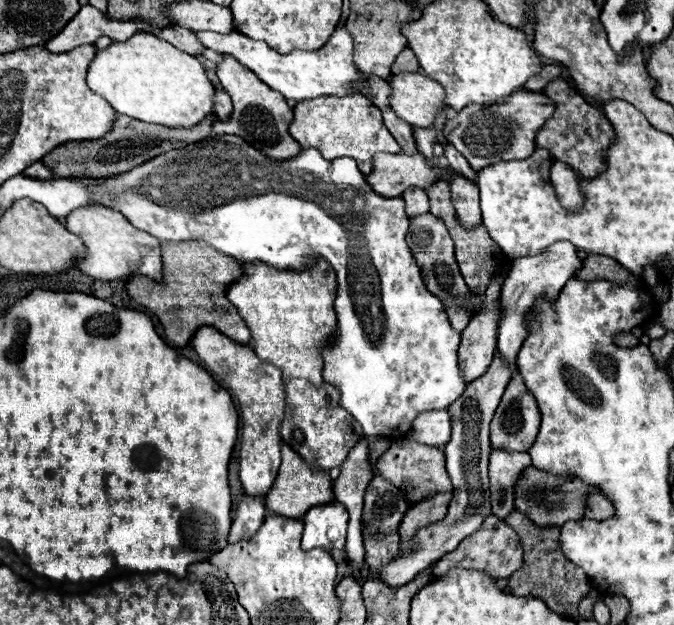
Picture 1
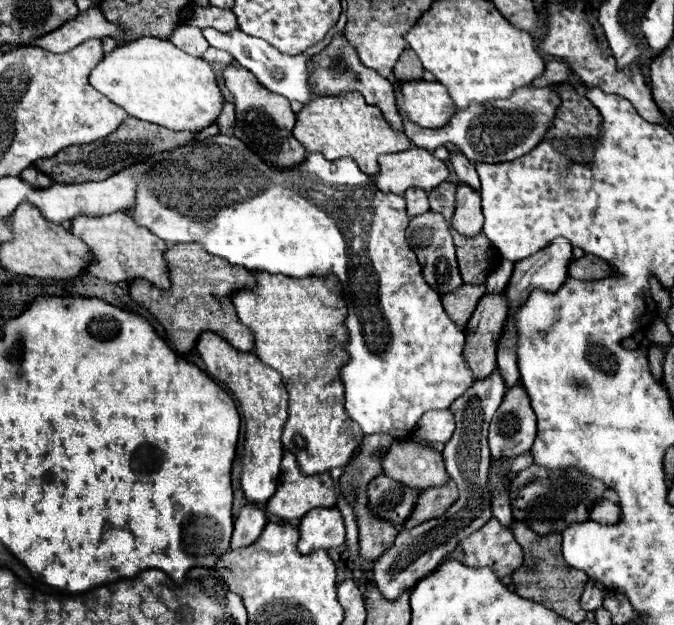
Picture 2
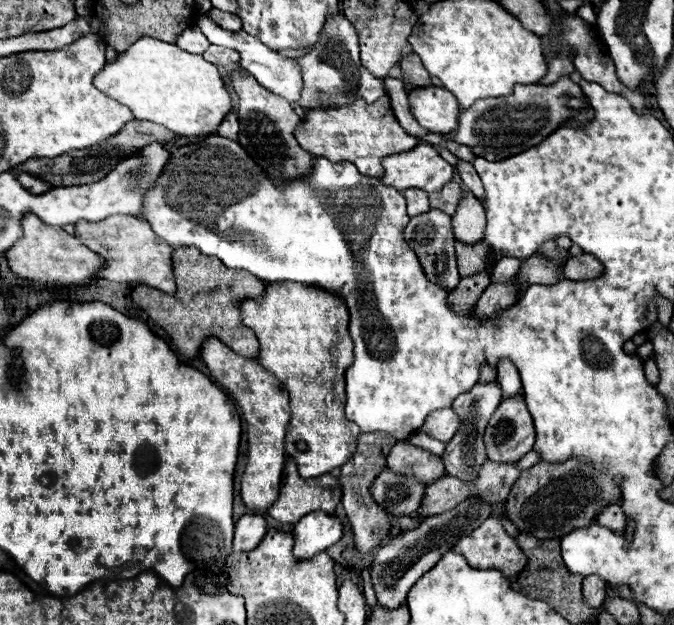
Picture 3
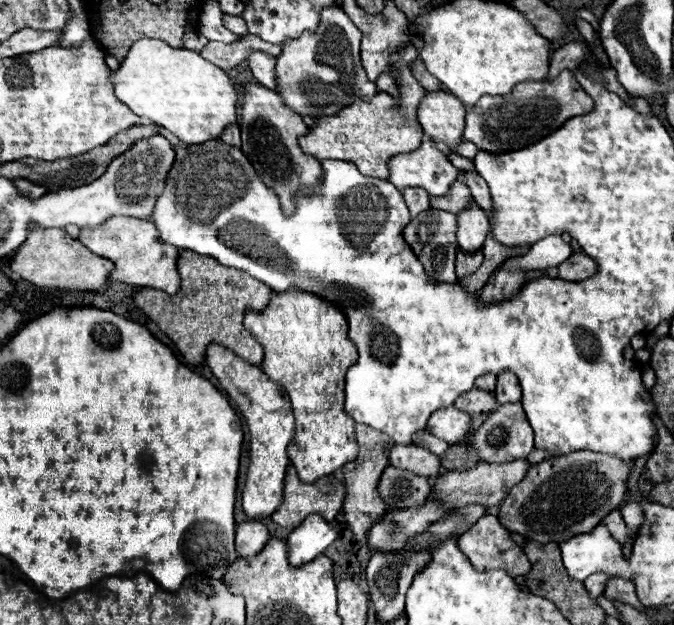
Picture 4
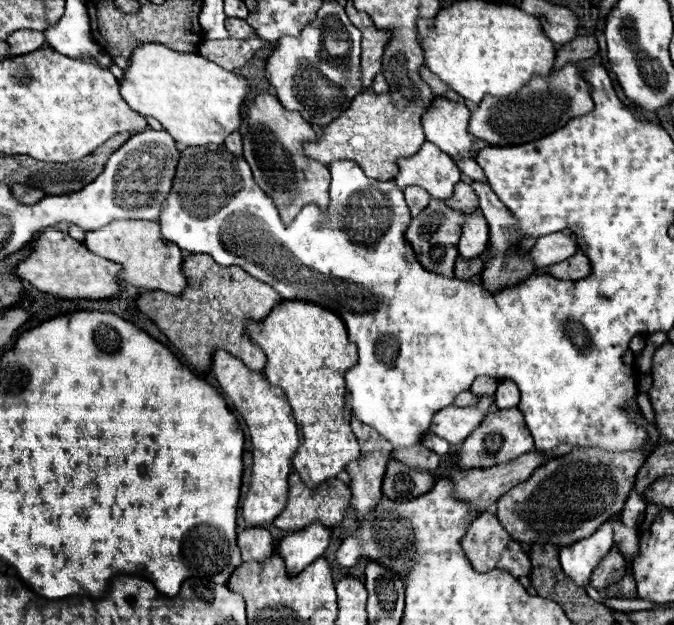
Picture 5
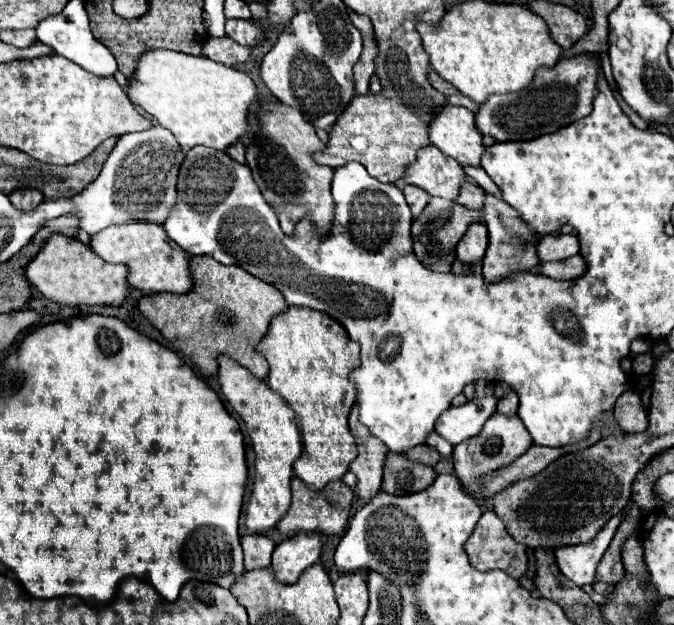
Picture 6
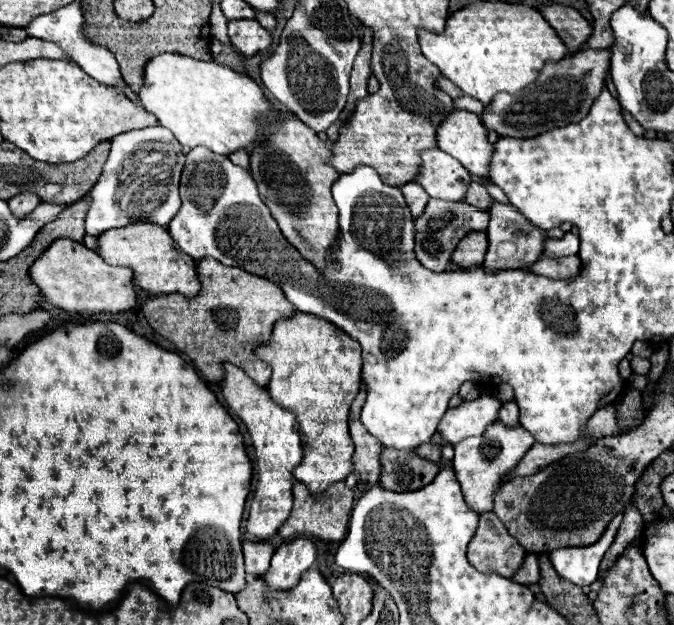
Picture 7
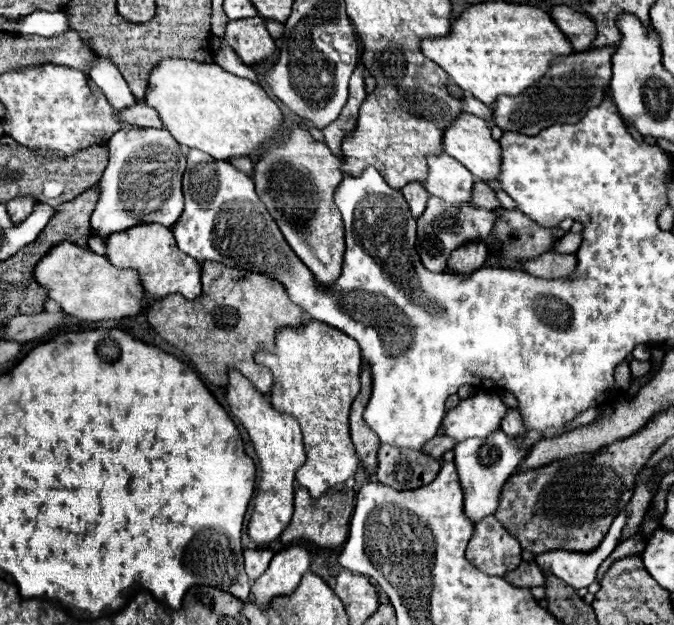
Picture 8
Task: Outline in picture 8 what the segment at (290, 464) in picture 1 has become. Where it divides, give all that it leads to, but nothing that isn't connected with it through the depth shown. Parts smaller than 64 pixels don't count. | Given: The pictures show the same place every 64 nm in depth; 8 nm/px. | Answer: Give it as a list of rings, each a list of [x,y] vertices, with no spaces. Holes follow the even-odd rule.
[[[338,484],[330,488],[322,498],[312,500],[308,490],[302,486],[296,486],[296,496],[294,496],[294,516],[288,526],[288,530],[280,536],[280,542],[284,546],[306,542],[318,548],[336,548],[342,546],[346,536],[348,536],[348,524],[354,512],[354,490],[346,488],[344,484]]]

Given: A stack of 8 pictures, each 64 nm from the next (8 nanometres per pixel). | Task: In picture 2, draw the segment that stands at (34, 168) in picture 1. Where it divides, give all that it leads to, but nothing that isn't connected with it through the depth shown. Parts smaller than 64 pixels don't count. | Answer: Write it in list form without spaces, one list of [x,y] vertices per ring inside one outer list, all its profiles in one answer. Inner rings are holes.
[[[26,168],[20,174],[20,178],[24,182],[28,182],[32,188],[48,188],[48,186],[52,186],[52,180],[50,178],[44,178],[44,174],[40,174],[38,170],[32,170],[32,168]]]

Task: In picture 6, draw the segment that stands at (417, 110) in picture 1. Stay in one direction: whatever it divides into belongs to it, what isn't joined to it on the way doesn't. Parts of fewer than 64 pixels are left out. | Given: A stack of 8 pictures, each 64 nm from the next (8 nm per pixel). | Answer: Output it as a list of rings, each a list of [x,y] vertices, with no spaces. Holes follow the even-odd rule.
[[[446,106],[436,116],[436,122],[432,122],[430,138],[436,148],[458,160],[462,166],[480,168],[486,146],[482,144],[482,134],[478,134],[474,112],[462,106]]]

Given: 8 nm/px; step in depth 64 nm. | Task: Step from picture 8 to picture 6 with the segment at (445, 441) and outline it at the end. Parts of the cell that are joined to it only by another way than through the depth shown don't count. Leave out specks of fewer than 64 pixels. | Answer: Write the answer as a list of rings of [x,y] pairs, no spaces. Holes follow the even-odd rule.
[[[420,444],[420,446],[414,446],[410,450],[404,452],[408,458],[416,460],[416,462],[422,462],[422,464],[428,464],[428,466],[434,466],[438,460],[440,460],[440,454],[432,448],[432,446],[426,446],[426,444]]]

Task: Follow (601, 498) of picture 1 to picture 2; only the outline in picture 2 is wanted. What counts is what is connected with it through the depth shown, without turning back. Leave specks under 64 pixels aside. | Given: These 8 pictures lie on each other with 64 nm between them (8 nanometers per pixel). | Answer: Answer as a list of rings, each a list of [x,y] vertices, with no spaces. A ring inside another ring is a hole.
[[[608,498],[604,502],[596,502],[590,520],[600,522],[600,524],[618,524],[620,522],[620,508],[618,508],[618,504],[614,504]]]

